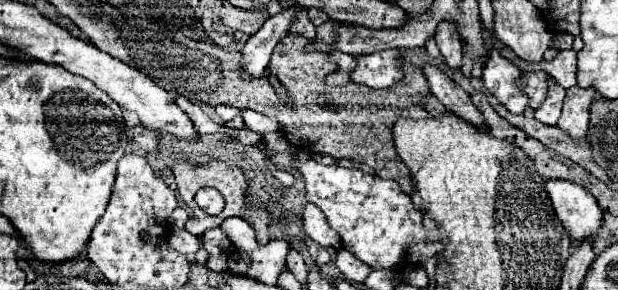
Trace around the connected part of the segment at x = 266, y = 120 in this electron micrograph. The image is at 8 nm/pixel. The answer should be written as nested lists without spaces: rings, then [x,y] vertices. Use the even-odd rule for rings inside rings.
[[[243,111],[243,119],[245,119],[247,129],[251,129],[255,133],[271,133],[271,131],[279,129],[279,121],[277,119],[261,115],[261,113],[255,113],[255,111]]]

